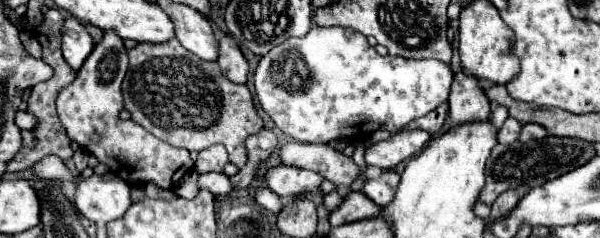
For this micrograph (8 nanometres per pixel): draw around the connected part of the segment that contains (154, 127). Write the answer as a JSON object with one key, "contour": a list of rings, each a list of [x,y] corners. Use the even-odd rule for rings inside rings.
{"contour":[[[175,38],[163,44],[137,44],[129,50],[123,98],[131,120],[153,136],[189,152],[201,152],[213,144],[223,144],[229,162],[237,168],[247,162],[245,138],[263,128],[261,116],[255,114],[249,88],[225,78],[217,62],[205,62],[193,52],[183,50]]]}

